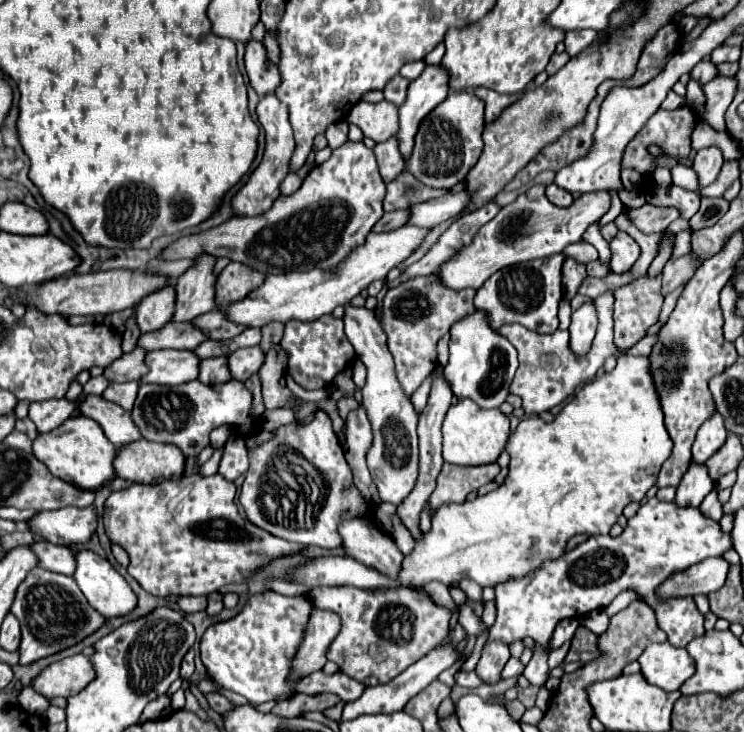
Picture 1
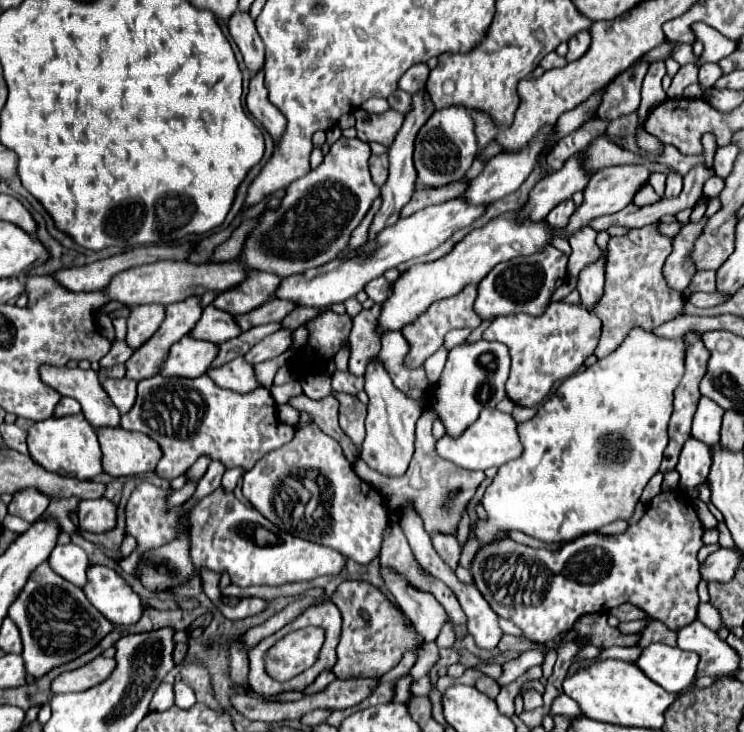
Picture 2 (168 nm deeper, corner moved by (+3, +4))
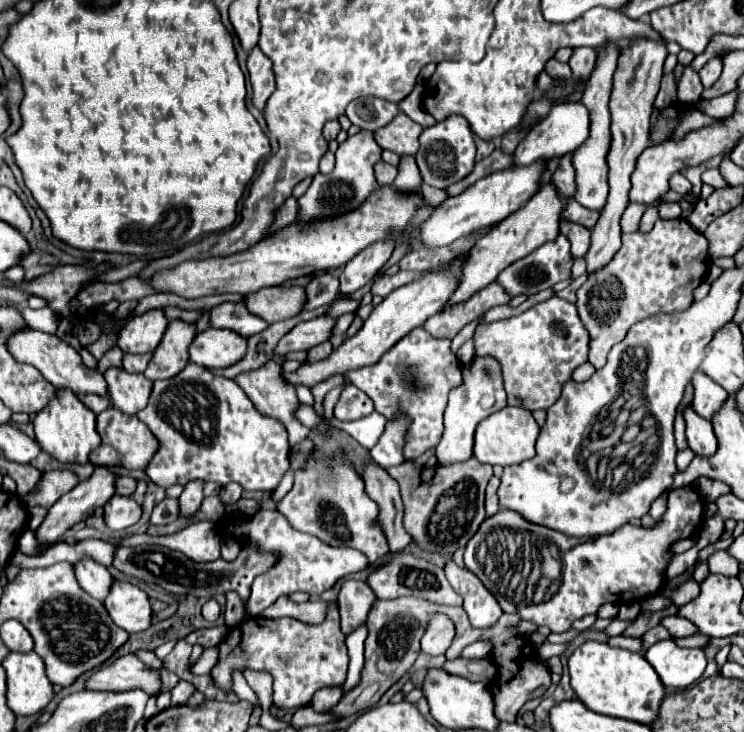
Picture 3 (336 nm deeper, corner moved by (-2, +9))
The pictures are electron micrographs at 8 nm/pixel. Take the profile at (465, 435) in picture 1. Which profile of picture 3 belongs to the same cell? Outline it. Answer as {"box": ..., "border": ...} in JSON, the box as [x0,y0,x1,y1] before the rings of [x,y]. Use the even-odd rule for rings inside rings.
{"box":[473,406,539,466],"border":[[[507,406],[485,420],[479,422],[475,430],[475,446],[473,446],[473,456],[483,462],[483,464],[499,464],[499,466],[509,466],[509,464],[519,464],[527,458],[535,456],[535,440],[539,434],[539,426],[533,420],[531,412],[519,406]]]}

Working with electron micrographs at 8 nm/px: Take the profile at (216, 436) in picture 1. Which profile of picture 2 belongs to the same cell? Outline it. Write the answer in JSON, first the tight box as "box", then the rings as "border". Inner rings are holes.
{"box":[186,457,210,481],"border":[[[200,457],[190,469],[188,469],[188,473],[186,473],[186,479],[188,481],[200,481],[202,479],[202,475],[206,473],[206,469],[208,469],[208,465],[210,465],[210,459],[208,457]]]}

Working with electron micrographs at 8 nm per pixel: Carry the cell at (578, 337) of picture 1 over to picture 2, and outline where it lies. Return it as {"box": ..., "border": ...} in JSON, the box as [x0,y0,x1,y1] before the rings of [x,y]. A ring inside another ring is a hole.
{"box":[578,251,606,309],"border":[[[602,251],[602,255],[594,261],[594,263],[588,263],[580,275],[578,275],[578,291],[580,291],[580,297],[582,297],[582,307],[586,309],[592,309],[598,299],[602,297],[602,289],[604,289],[604,265],[606,261],[606,251]]]}

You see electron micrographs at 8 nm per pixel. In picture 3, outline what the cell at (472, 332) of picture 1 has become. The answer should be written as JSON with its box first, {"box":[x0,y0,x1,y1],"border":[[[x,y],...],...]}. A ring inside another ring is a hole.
{"box":[437,356,507,462],"border":[[[475,356],[469,364],[461,366],[463,382],[449,392],[449,404],[445,408],[445,432],[441,442],[437,444],[437,460],[439,462],[453,462],[453,460],[467,460],[473,456],[473,434],[487,414],[503,408],[507,404],[507,394],[503,388],[501,364],[493,356]]]}

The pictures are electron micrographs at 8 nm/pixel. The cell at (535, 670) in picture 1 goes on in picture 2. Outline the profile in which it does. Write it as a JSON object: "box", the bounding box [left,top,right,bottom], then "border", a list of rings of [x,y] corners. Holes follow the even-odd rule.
{"box":[524,689,542,711],"border":[[[528,689],[528,691],[524,693],[524,709],[530,711],[530,709],[536,709],[536,707],[540,707],[540,705],[542,705],[542,695],[536,693],[534,689]]]}

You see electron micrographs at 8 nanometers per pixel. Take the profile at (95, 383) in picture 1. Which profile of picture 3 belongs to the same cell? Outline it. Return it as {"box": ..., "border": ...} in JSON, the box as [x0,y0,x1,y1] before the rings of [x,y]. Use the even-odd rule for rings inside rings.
{"box":[123,354,151,372],"border":[[[123,354],[123,368],[127,372],[143,372],[151,354]]]}

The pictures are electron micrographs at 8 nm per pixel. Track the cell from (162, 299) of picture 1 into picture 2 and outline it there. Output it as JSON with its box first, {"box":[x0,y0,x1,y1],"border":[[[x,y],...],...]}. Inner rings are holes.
{"box":[126,305,164,351],"border":[[[140,305],[130,311],[126,343],[136,351],[150,339],[164,321],[164,305]]]}

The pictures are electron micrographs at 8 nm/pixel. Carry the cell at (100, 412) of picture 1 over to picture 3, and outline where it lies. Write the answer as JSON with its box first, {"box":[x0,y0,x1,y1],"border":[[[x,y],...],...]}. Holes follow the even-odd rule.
{"box":[7,328,109,398],"border":[[[29,328],[29,330],[21,330],[21,332],[13,334],[9,338],[7,346],[9,346],[9,352],[15,356],[15,360],[35,366],[55,388],[69,388],[75,394],[95,394],[95,396],[109,398],[107,382],[105,382],[103,374],[99,374],[97,370],[87,368],[81,362],[79,352],[75,352],[67,342],[59,340],[57,336],[51,336],[51,334],[37,332],[33,328]]]}

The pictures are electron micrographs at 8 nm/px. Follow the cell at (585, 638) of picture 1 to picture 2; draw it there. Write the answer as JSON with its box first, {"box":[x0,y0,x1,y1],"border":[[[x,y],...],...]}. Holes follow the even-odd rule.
{"box":[574,612,640,647],"border":[[[602,612],[598,614],[588,614],[586,617],[580,617],[580,621],[576,621],[574,629],[578,631],[576,637],[582,635],[590,635],[592,645],[596,647],[614,647],[614,645],[636,645],[640,635],[624,635],[618,629],[610,627],[607,622],[607,614]]]}

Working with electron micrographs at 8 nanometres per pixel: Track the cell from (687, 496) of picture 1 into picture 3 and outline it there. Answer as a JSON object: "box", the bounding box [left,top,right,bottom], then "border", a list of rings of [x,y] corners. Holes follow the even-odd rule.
{"box":[683,408,717,456],"border":[[[687,408],[683,416],[685,416],[685,424],[687,424],[689,448],[697,456],[713,456],[717,450],[717,438],[713,434],[711,422],[707,422],[699,414],[695,414],[693,408]]]}

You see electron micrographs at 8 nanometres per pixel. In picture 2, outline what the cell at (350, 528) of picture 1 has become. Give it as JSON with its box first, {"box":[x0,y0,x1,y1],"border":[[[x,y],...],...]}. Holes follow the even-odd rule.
{"box":[382,567,448,643],"border":[[[382,567],[382,577],[386,581],[386,587],[392,591],[398,605],[402,607],[404,615],[422,635],[424,643],[436,641],[442,625],[448,621],[448,615],[442,605],[438,605],[438,601],[434,601],[434,597],[430,597],[428,593],[418,591],[406,581],[402,581],[402,577],[396,575],[392,569]]]}

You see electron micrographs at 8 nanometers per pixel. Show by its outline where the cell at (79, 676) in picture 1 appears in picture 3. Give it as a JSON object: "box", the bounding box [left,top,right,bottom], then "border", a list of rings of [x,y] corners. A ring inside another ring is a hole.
{"box":[87,654,161,696],"border":[[[127,654],[117,658],[113,664],[99,668],[87,682],[87,690],[113,690],[123,692],[131,688],[143,688],[151,696],[159,694],[161,680],[159,672],[147,668],[137,656]]]}

